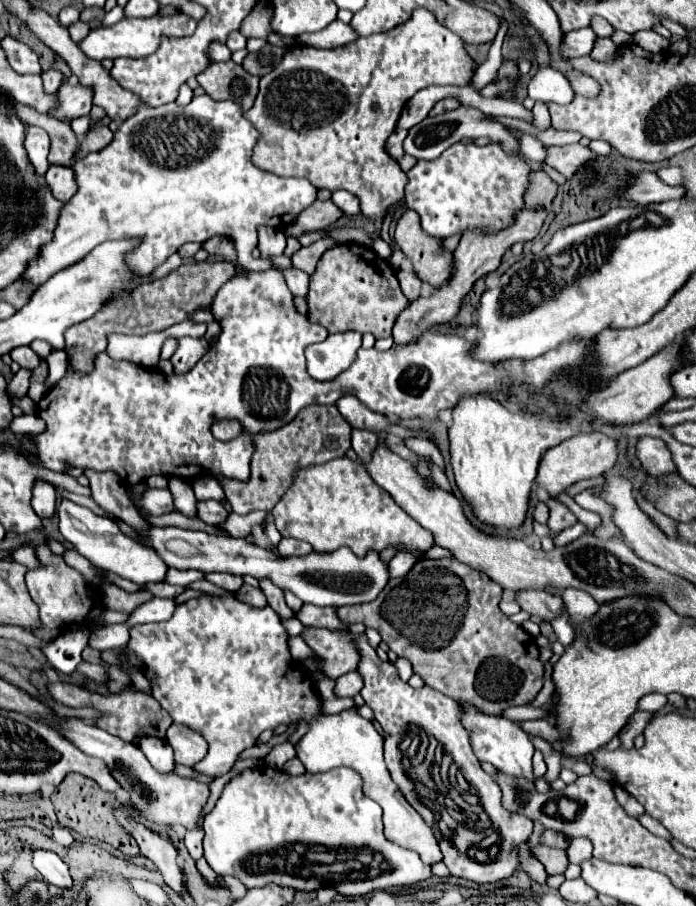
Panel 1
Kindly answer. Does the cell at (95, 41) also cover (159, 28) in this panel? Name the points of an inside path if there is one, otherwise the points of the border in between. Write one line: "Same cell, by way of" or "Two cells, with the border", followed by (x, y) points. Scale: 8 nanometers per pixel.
Same cell, by way of (124, 40), (147, 30)

